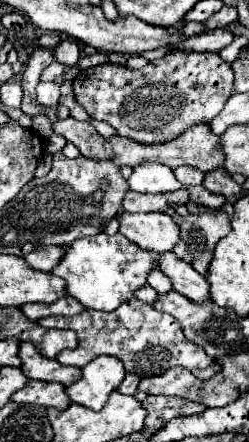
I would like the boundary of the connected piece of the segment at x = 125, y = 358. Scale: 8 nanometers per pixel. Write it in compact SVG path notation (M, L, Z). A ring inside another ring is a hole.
M129 299L111 313L87 309L75 317L43 317L39 319L39 325L55 329L73 329L77 333L79 347L73 351L61 351L55 357L63 365L83 367L99 355L113 355L123 361L127 373L135 373L139 377L163 375L169 367L185 367L193 371L215 365L215 359L211 359L203 347L185 339L185 333L181 331L177 319L157 311L155 307L139 299Z

